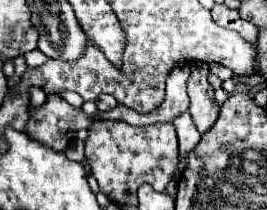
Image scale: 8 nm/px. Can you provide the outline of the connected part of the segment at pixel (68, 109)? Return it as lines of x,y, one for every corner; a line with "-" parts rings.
48,95
40,109
30,109
26,133
56,151
64,151
76,139
76,131
88,129
92,121
82,109
72,107
60,95

